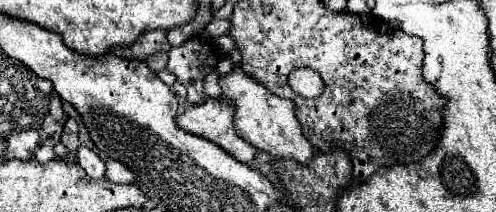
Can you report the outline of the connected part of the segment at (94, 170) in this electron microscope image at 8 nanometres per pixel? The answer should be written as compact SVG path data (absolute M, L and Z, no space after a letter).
M79 146L77 148L77 162L95 180L105 174L105 162L91 148L87 148L87 146Z

